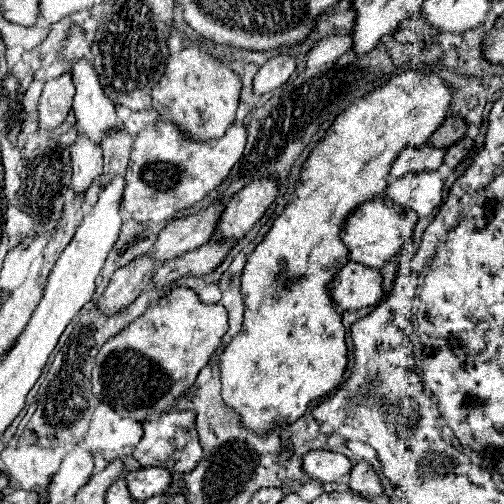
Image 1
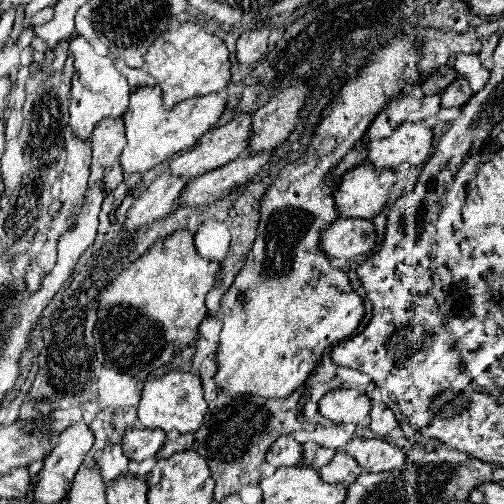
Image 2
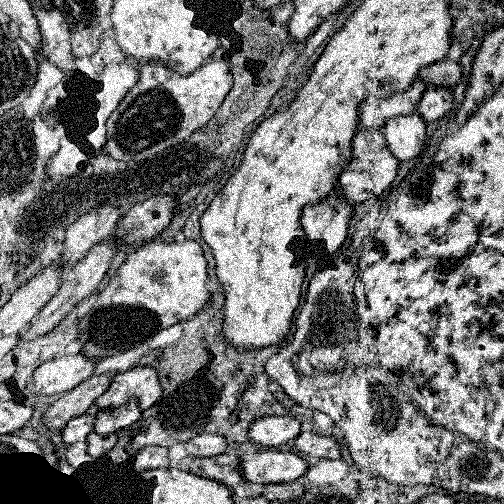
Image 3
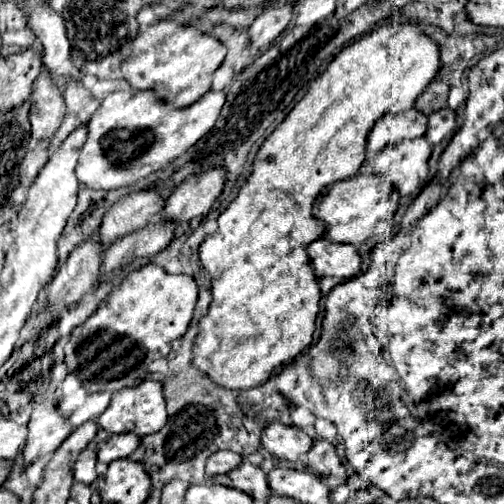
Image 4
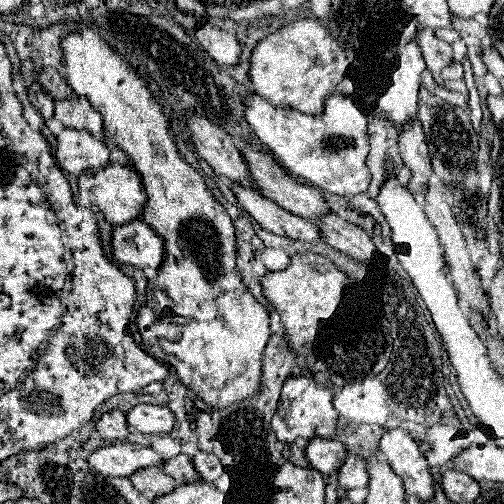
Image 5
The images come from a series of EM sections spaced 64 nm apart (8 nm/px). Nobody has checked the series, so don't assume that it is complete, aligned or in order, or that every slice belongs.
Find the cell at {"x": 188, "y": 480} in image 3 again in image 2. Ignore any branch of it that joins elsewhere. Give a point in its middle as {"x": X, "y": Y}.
{"x": 295, "y": 492}

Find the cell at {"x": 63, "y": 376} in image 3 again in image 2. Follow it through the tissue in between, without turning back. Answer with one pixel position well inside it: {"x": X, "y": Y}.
{"x": 60, "y": 469}

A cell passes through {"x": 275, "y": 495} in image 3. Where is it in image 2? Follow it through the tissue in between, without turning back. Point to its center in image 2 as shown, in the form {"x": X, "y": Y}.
{"x": 342, "y": 469}

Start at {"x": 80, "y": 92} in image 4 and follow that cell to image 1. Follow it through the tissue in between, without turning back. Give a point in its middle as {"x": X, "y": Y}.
{"x": 117, "y": 148}

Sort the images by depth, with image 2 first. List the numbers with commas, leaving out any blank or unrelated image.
2, 5, 1, 4, 3

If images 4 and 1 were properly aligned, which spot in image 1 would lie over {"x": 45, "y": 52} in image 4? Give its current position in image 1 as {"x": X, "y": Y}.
{"x": 73, "y": 89}

